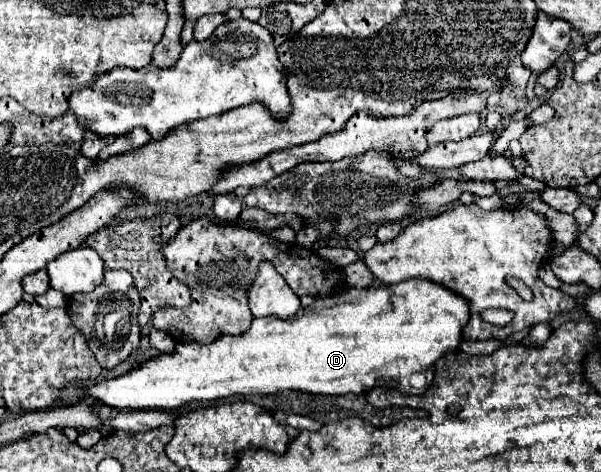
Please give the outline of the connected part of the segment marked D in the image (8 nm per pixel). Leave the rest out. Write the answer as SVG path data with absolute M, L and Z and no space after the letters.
M409 279L409 281L401 281L397 285L349 289L349 291L345 291L341 295L335 295L335 297L317 297L311 307L303 309L301 313L293 315L291 319L279 319L279 317L253 319L251 329L243 335L225 335L225 337L219 337L219 341L213 341L209 345L177 343L175 353L155 357L155 359L143 363L141 367L137 367L135 371L131 371L127 375L89 385L87 395L91 395L99 403L105 403L105 405L109 405L111 409L117 409L117 411L123 411L123 409L133 409L133 411L137 411L137 409L167 409L167 411L175 411L181 405L187 405L191 401L213 401L213 399L221 399L221 397L229 397L229 395L273 395L273 393L285 391L285 389L299 389L299 391L319 393L319 395L347 395L347 393L367 393L375 385L387 385L387 387L399 389L401 393L407 393L407 395L421 395L433 383L433 375L435 375L433 367L435 367L437 359L441 359L447 351L453 351L453 349L459 347L461 329L465 327L467 321L469 321L469 301L465 301L465 297L453 293L445 285L439 285L431 279Z

